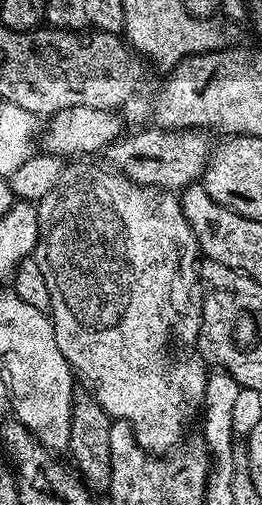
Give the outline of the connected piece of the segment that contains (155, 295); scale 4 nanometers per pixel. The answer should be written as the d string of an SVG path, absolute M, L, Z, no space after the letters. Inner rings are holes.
M92 160L73 162L73 166L65 165L58 184L36 212L40 238L34 257L50 288L50 319L58 348L73 371L93 386L92 397L109 417L129 422L136 442L149 455L164 456L185 441L188 421L197 417L204 401L206 370L200 367L195 349L180 347L195 347L200 336L200 300L194 296L198 286L196 237L175 193L141 186L139 181L131 182L127 173L95 166ZM168 341L176 345L173 355L168 354Z

